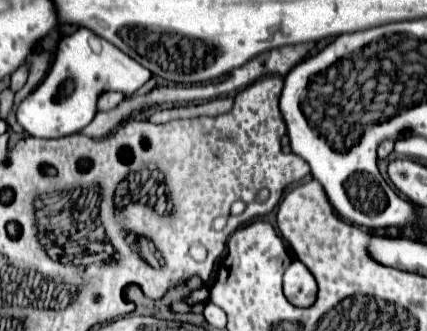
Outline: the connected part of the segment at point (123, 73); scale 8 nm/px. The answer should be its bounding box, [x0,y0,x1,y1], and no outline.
[16,29,152,139]

